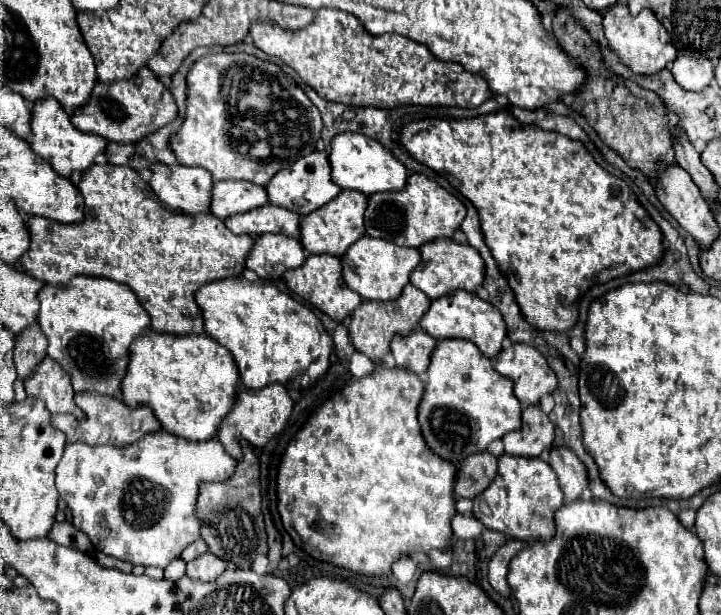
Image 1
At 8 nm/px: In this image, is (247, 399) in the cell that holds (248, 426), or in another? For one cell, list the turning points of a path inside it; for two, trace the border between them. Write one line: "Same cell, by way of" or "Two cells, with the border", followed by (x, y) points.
Same cell, by way of (247, 426)

